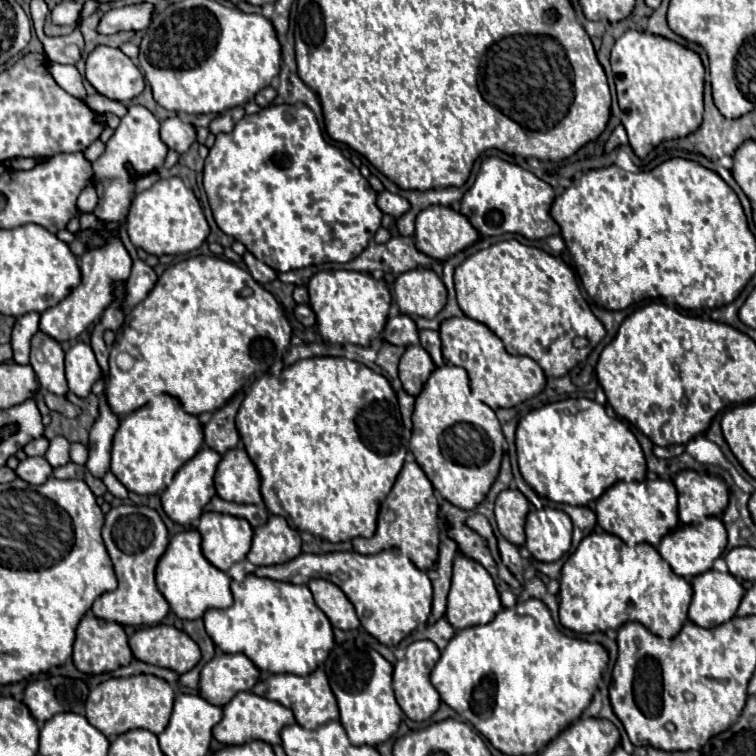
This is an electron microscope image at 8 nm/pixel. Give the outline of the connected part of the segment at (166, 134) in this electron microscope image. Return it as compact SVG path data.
M172 116L160 124L160 136L170 150L184 154L196 140L196 126L180 116Z

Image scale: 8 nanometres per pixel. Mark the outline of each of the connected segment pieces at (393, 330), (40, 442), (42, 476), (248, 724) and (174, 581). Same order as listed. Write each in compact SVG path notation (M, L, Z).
M398 314L396 318L390 318L384 328L382 338L388 340L390 344L396 344L396 346L410 346L410 344L420 342L418 328L416 328L414 320L406 314Z
M42 436L38 440L32 440L32 444L26 444L24 446L24 452L28 456L44 456L46 450L48 450L48 446L50 446L50 440L46 436Z
M26 458L18 464L16 468L16 474L18 478L26 480L28 484L44 484L50 474L52 474L52 466L48 464L46 458Z
M254 692L236 694L222 710L224 710L224 716L216 724L212 734L218 742L228 744L228 746L240 746L240 744L246 744L246 742L252 742L252 740L262 740L262 742L268 742L270 746L276 746L276 744L280 744L280 730L286 724L296 722L290 708L284 708L282 704L276 704L268 698L256 696Z
M194 528L172 536L156 566L156 584L180 620L198 620L210 608L228 608L232 604L230 576L204 558L200 550L200 534Z

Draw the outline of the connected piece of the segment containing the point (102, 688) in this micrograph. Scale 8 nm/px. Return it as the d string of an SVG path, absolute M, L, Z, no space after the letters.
M150 674L130 678L110 678L90 690L86 700L86 718L104 736L112 734L118 736L134 728L144 728L150 730L152 734L160 734L168 726L172 704L174 704L174 688L162 678Z

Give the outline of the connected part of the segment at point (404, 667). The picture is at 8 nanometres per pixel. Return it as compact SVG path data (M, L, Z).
M416 640L406 648L406 660L400 660L394 666L394 676L392 676L392 688L396 692L396 700L404 714L414 720L414 722L424 722L428 720L440 706L440 694L430 682L430 672L434 664L440 658L440 650L434 642L430 640Z

